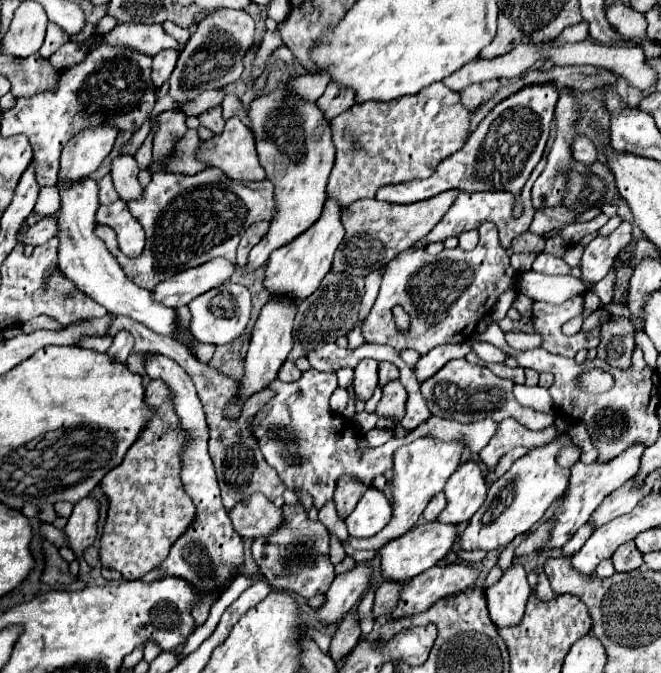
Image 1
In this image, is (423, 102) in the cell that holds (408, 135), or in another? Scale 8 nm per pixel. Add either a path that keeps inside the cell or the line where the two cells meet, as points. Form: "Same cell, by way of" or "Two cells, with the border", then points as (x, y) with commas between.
Same cell, by way of (418, 112)

